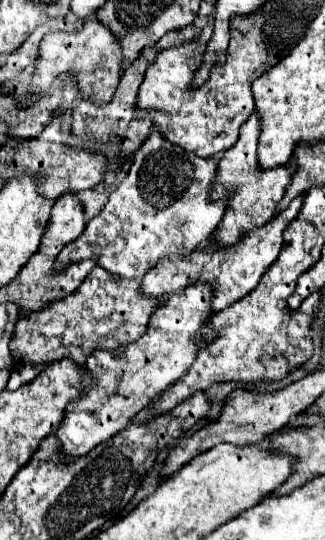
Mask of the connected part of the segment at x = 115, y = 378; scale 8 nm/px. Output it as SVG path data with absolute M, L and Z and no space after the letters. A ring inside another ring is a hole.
M211 283L187 285L181 293L173 293L167 303L151 315L151 325L145 335L125 345L121 353L93 351L89 355L85 365L97 377L97 385L87 395L79 397L79 401L67 405L67 413L57 429L65 455L75 457L89 453L95 445L113 437L119 429L125 429L157 393L187 373L199 349L219 335L219 331L209 323L213 315L213 293L215 289Z

